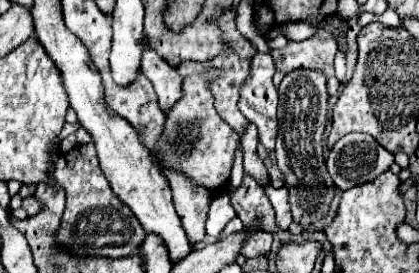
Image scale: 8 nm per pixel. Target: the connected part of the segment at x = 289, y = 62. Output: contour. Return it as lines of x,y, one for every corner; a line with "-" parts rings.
318,30
312,38
304,42
294,42
288,44
280,50
272,50
272,58
276,62
276,68
288,74
290,70
296,68
312,68
312,70
322,70
328,78
328,94
338,92
338,78
334,74
334,54
336,54
336,38
326,32

